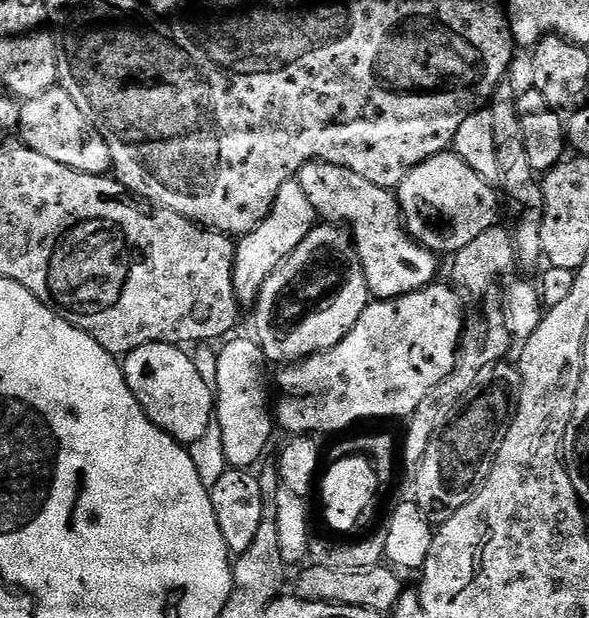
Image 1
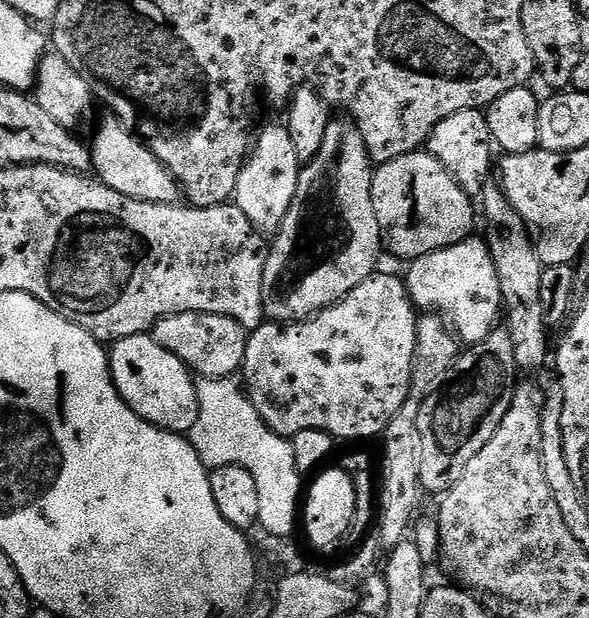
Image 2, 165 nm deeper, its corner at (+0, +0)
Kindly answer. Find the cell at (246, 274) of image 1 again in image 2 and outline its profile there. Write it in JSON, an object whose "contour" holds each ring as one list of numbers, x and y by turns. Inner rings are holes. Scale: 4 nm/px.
{"contour":[[287,127,268,128,261,136,259,133,255,137,254,147,238,178,234,203,260,232,279,233,282,222,290,210,290,202,294,202,301,167,300,155,298,150,294,150,292,135,288,133]]}

